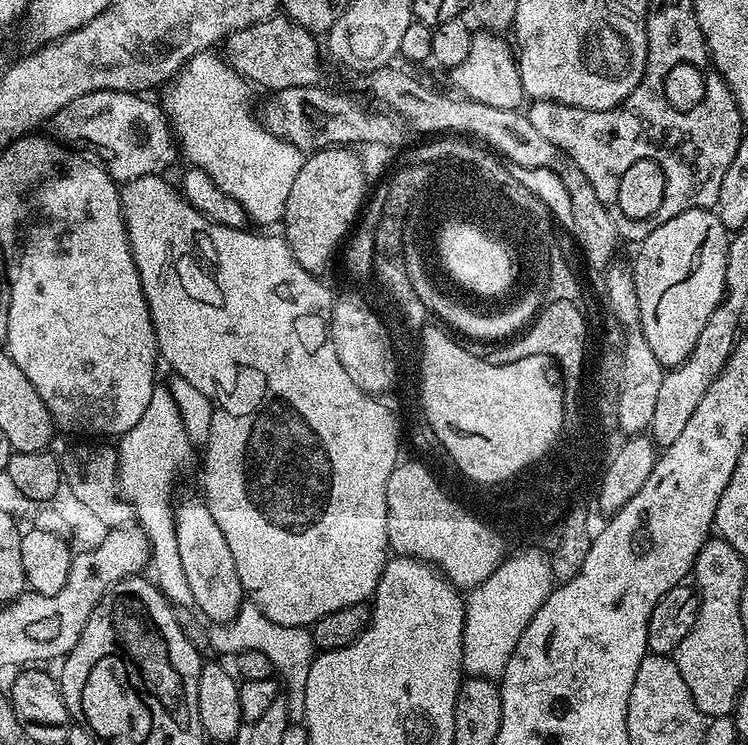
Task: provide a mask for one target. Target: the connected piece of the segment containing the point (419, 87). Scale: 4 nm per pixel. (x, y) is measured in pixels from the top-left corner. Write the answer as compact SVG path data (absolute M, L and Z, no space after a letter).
M389 66L374 70L367 77L369 90L382 102L387 109L390 109L395 115L412 129L420 134L430 134L426 136L436 136L439 134L457 134L460 136L471 136L477 141L484 143L489 149L495 153L502 155L508 162L514 162L521 166L530 168L544 168L551 170L561 180L561 184L570 196L571 209L573 216L578 216L578 224L584 226L584 232L588 228L596 228L596 214L598 208L605 210L605 204L598 202L598 196L594 191L594 186L586 174L583 173L574 160L570 158L564 150L560 150L552 142L547 141L538 130L531 125L528 116L519 109L502 110L501 107L488 106L485 103L474 102L467 97L461 96L443 96L442 93L422 84L420 81L407 76L404 72L395 72L395 67Z

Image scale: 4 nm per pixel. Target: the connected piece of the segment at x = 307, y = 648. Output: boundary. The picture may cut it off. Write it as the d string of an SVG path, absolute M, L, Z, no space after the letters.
M245 602L240 605L234 619L226 624L213 627L211 630L213 631L212 644L220 652L239 654L259 650L261 654L266 654L266 658L270 658L273 669L284 675L282 684L290 697L291 711L296 714L303 713L306 698L306 674L310 674L310 665L312 665L314 655L312 633L307 627L287 628L270 622L270 618L266 618L266 614L262 614L262 610L258 610L256 604Z

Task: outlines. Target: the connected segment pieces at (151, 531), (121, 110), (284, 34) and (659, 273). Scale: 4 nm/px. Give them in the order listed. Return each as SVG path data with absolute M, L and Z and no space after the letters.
M158 386L150 398L150 406L146 406L142 418L138 418L138 423L130 426L130 430L125 432L118 440L119 451L119 491L125 500L131 500L133 508L136 510L136 519L142 525L148 541L154 546L154 568L156 564L155 579L164 591L166 599L172 601L173 605L181 609L196 608L194 594L190 594L190 582L186 579L186 574L182 567L182 558L178 555L178 534L176 533L176 509L174 499L172 500L172 487L176 484L176 479L180 476L180 471L192 460L194 445L192 439L188 437L186 426L182 422L182 414L178 410L178 402L174 402L171 391L167 387Z
M98 90L74 98L50 121L51 139L103 164L117 182L159 176L178 160L178 140L163 107L138 92Z
M277 14L254 26L230 33L228 39L223 41L222 52L228 65L239 76L272 92L286 90L290 86L319 85L322 48L316 45L312 34L309 29L289 20L287 15Z
M691 208L689 212L678 214L678 218L670 218L666 222L662 222L662 226L658 226L658 230L651 232L645 240L639 241L637 248L640 249L636 252L636 265L632 264L630 269L637 288L638 306L641 312L641 328L650 344L650 349L653 350L656 359L665 369L675 368L677 364L681 364L692 353L694 342L698 342L698 334L702 334L702 326L706 326L706 318L710 318L710 314L714 314L714 310L724 298L729 239L729 229L722 226L722 222L716 216L715 211L707 208Z

